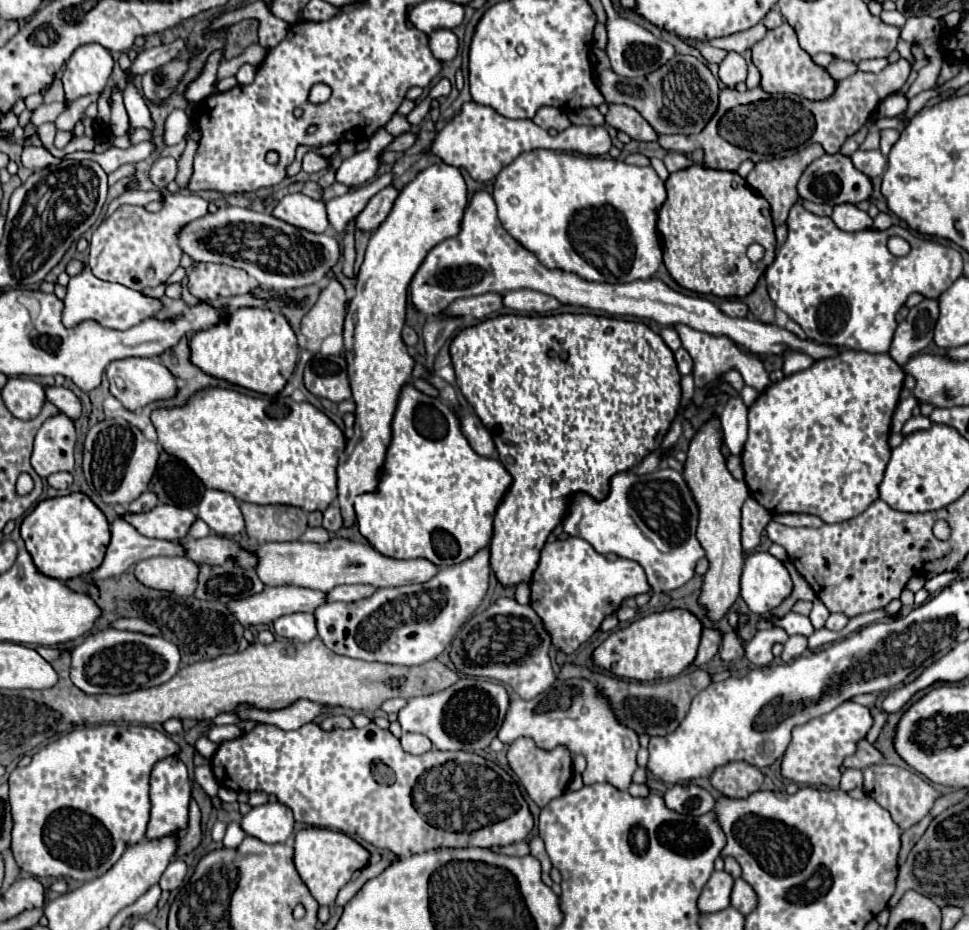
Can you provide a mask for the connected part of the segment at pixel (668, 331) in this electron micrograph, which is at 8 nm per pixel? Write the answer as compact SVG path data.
M662 327L662 331L660 331L660 335L662 335L662 339L664 339L664 343L672 349L672 351L678 351L680 349L680 337L678 337L678 333L676 333L676 329L674 327Z

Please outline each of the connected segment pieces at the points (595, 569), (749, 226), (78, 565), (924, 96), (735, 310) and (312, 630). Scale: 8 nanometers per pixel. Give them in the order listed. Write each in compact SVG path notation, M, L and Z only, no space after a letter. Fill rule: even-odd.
M568 537L544 545L530 589L534 611L542 617L544 627L548 627L552 643L564 653L572 653L580 643L588 641L604 617L614 613L624 599L650 593L646 573L636 561L624 557L608 561L580 537Z
M698 165L698 175L682 175L682 181L666 181L666 191L668 191L668 197L666 201L660 205L660 209L656 211L656 229L658 229L658 235L662 239L662 247L664 247L664 265L668 269L668 273L672 275L672 279L684 287L684 289L690 289L690 291L696 291L696 293L704 293L704 295L716 295L716 297L744 297L748 295L754 285L758 283L760 275L766 271L766 267L772 263L774 259L774 251L776 251L776 237L774 237L774 225L772 225L772 217L770 217L770 205L768 201L758 195L754 189L748 187L748 183L738 175L738 173L732 173L732 171L718 171L718 169L710 169L710 167L704 167L704 165ZM750 243L760 243L764 249L766 249L766 255L758 261L758 263L752 263L748 257L746 257L746 249Z
M70 493L66 497L40 501L24 517L20 531L36 569L60 581L86 575L100 567L110 543L110 525L104 513L84 493Z
M928 89L928 91L922 91L920 95L916 95L910 103L908 103L908 109L904 111L904 115L902 115L902 119L900 119L900 123L906 123L906 121L910 121L910 117L914 117L924 105L926 105L926 101L930 99L930 97L936 97L936 95L940 95L940 91L932 91L932 89Z
M724 301L720 305L720 309L732 317L746 317L748 315L748 305L742 301Z
M292 613L274 621L274 631L286 639L312 641L316 637L316 617L312 613Z

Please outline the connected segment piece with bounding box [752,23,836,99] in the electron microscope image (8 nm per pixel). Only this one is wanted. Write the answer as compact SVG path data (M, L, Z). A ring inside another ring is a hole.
M782 23L776 31L768 31L766 37L752 47L752 63L760 69L760 87L768 93L796 93L806 99L826 99L832 95L832 87L836 85L834 79L828 79L828 71L814 65L810 55L798 45L796 31L792 31L788 23Z

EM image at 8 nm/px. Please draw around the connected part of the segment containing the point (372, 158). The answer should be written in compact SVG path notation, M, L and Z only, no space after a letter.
M378 129L370 137L370 145L366 151L354 153L340 165L340 169L336 173L336 181L350 185L350 187L358 187L358 185L364 185L370 179L374 179L374 175L378 173L378 169L382 165L384 149L392 143L392 139L394 137L386 129Z

